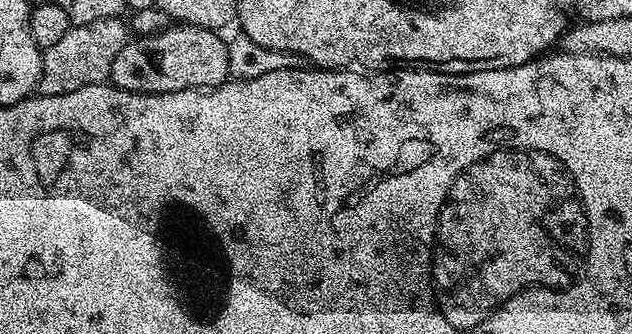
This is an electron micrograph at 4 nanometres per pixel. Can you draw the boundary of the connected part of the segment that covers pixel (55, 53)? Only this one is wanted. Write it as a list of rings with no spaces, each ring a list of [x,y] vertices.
[[[122,17],[99,19],[88,26],[71,27],[52,47],[42,50],[42,70],[37,92],[48,95],[68,95],[68,91],[80,91],[80,87],[101,85],[112,71],[112,59],[120,55],[120,47],[128,40],[128,25]]]

